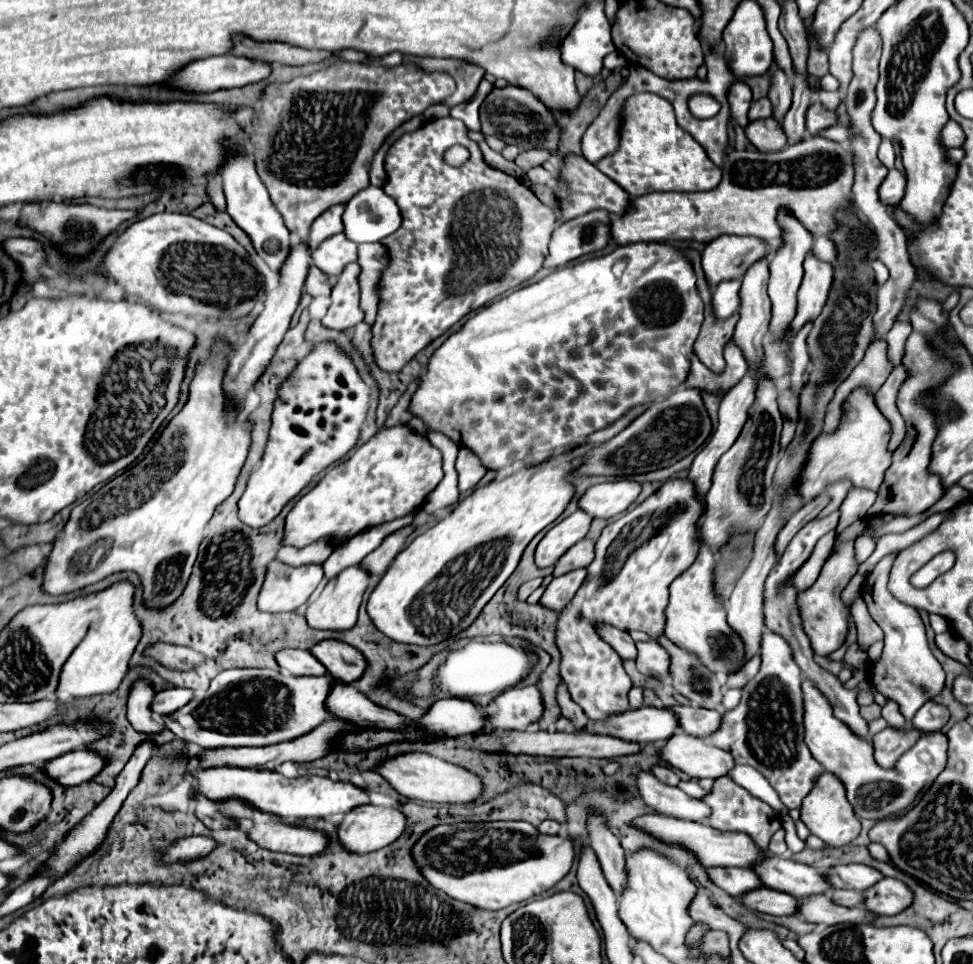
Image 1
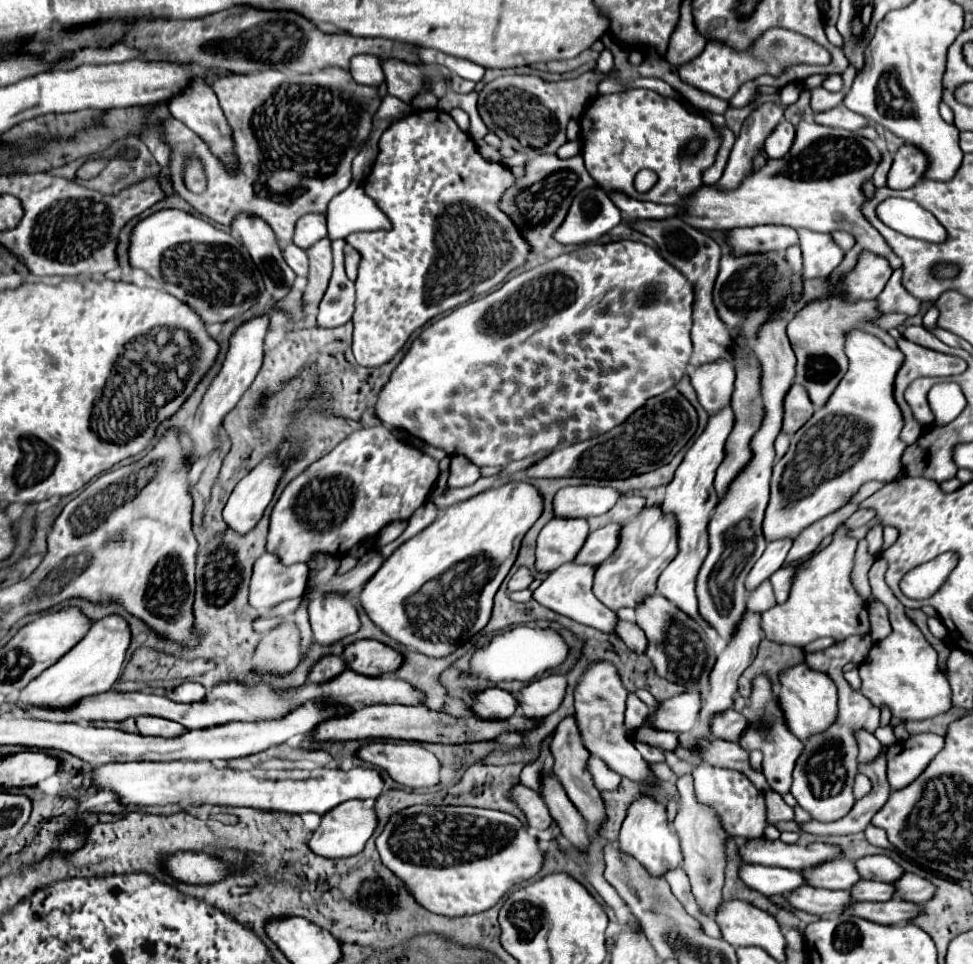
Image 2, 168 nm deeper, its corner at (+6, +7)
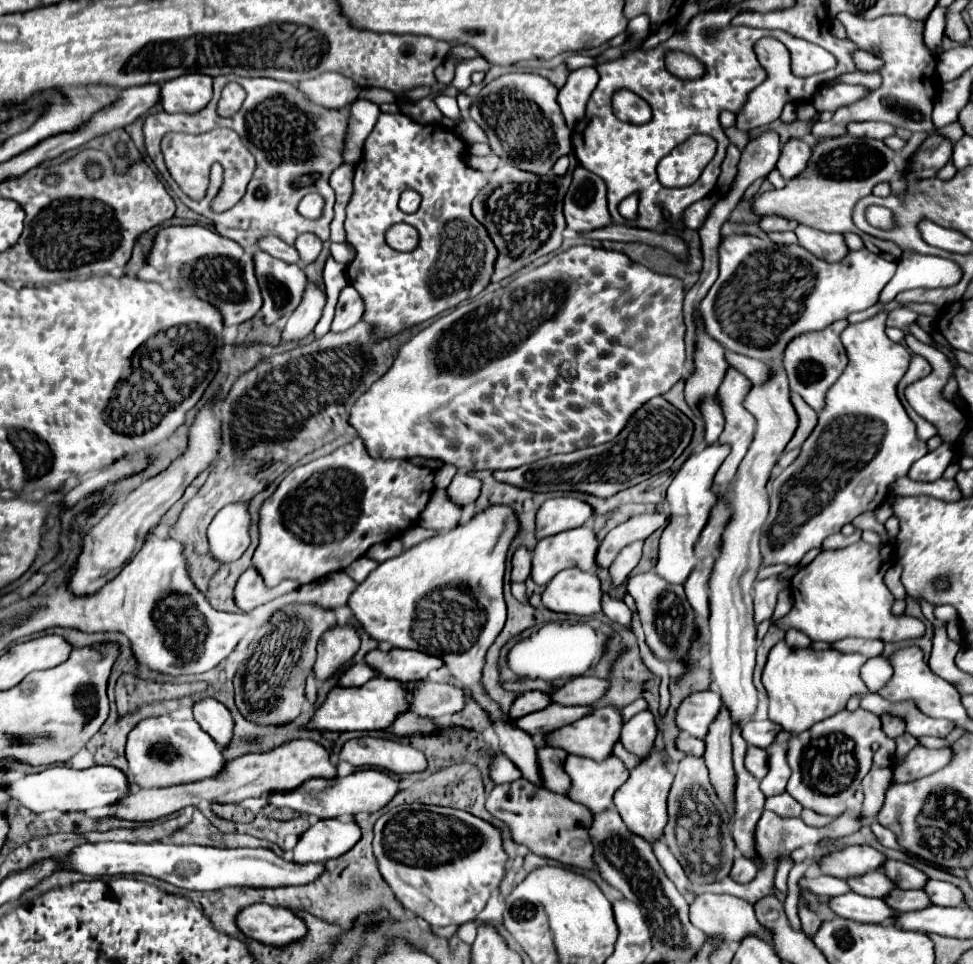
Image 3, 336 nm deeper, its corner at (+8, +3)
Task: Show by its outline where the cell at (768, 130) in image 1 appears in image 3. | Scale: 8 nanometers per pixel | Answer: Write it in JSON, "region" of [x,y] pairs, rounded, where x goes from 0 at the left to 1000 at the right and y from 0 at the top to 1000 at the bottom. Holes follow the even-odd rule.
{"region":[[[812,144],[800,165],[802,182],[812,188],[812,184],[820,184],[830,173],[830,163],[835,163],[835,152],[824,144]]]}

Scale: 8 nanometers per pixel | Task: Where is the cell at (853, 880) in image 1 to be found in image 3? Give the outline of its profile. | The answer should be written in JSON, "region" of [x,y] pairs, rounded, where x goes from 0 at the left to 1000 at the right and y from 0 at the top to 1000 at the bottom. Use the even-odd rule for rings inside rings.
{"region":[[[915,891],[906,897],[906,901],[917,914],[921,914],[921,918],[925,922],[950,922],[950,918],[954,914],[952,906],[948,906],[939,897],[933,897],[933,895],[927,895],[927,893]]]}

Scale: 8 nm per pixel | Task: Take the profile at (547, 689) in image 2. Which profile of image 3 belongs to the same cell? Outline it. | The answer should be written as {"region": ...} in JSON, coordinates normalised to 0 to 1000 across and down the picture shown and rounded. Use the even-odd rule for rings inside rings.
{"region":[[[592,702],[580,713],[571,715],[567,719],[569,729],[576,731],[606,731],[623,721],[627,715],[625,704],[613,704],[613,702]]]}

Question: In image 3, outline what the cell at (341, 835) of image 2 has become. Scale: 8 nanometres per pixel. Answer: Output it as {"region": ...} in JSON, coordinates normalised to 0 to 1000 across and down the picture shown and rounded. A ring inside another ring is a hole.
{"region":[[[329,850],[312,862],[300,881],[302,895],[329,895],[360,883],[370,870],[370,858],[364,852]]]}

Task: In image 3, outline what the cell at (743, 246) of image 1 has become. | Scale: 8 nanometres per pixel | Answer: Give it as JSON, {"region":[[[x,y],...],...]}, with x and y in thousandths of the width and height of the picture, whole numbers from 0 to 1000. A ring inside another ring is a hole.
{"region":[[[787,223],[783,229],[781,229],[781,235],[791,242],[791,240],[816,240],[820,233],[820,229],[816,227],[810,227],[810,225],[804,225],[804,223]]]}

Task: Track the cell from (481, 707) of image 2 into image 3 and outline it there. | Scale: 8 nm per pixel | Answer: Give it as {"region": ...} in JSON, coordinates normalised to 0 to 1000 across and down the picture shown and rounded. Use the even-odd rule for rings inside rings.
{"region":[[[541,717],[539,721],[534,721],[528,727],[528,731],[526,731],[526,735],[524,735],[522,742],[528,744],[528,746],[534,746],[534,744],[539,744],[543,740],[561,735],[563,729],[567,729],[565,719],[559,719],[559,717]]]}

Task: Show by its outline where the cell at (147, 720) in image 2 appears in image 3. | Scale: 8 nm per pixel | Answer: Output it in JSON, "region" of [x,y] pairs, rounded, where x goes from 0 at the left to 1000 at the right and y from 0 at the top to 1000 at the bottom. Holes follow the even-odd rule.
{"region":[[[173,742],[148,746],[134,758],[129,771],[129,787],[134,810],[142,816],[175,816],[199,812],[214,806],[224,806],[232,794],[228,779],[199,746],[183,748]]]}

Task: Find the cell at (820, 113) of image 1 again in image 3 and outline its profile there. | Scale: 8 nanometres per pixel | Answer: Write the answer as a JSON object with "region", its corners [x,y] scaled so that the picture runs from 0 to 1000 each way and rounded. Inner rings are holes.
{"region":[[[874,128],[872,138],[878,142],[894,142],[894,144],[911,144],[921,138],[921,132],[913,128]]]}

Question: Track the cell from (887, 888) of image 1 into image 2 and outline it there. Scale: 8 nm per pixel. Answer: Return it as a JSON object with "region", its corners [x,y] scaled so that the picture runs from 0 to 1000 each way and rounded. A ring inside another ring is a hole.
{"region":[[[929,906],[917,918],[919,918],[919,922],[923,922],[923,926],[919,926],[919,930],[923,930],[927,935],[935,935],[935,937],[950,937],[960,926],[960,918],[939,906]]]}

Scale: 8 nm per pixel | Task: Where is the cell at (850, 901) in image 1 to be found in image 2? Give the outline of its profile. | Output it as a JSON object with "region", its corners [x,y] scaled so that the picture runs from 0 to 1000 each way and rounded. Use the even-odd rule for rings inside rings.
{"region":[[[882,914],[878,922],[872,922],[878,935],[913,935],[919,928],[919,920],[915,916],[902,914]]]}

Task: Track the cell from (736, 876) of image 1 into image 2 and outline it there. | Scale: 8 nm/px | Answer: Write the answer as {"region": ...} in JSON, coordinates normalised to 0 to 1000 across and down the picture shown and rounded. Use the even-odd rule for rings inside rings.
{"region":[[[763,897],[758,901],[758,910],[765,914],[767,920],[789,930],[808,928],[818,920],[826,918],[826,910],[820,904],[787,897]]]}

